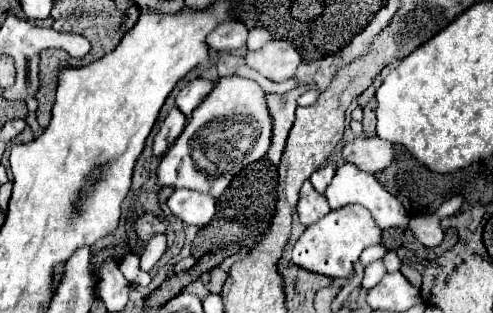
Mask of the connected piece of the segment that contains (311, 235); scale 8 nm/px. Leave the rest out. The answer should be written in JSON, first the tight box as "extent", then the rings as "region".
{"extent":[292,206,382,278],"region":[[[344,206],[340,210],[334,210],[308,226],[304,234],[296,240],[294,250],[292,250],[292,262],[310,270],[318,272],[324,276],[334,276],[334,278],[350,278],[354,274],[354,264],[358,262],[358,256],[364,248],[378,244],[382,232],[374,224],[372,214],[364,206]]]}

